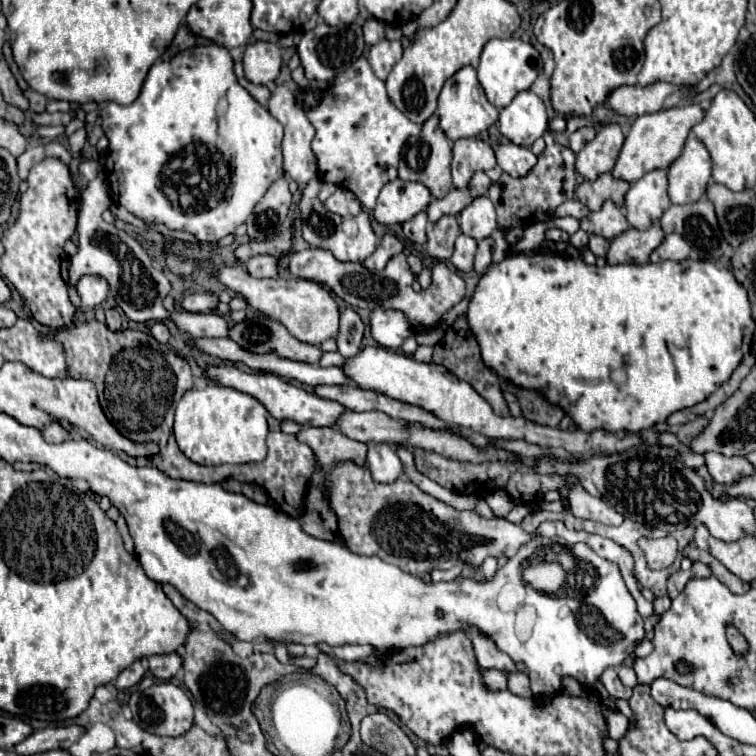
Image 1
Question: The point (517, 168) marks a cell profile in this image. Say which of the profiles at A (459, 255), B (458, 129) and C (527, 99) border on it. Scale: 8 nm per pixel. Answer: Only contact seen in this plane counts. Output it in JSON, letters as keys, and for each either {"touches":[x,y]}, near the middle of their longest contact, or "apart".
{"A":"apart","B":"apart","C":{"touches":[517,144]}}

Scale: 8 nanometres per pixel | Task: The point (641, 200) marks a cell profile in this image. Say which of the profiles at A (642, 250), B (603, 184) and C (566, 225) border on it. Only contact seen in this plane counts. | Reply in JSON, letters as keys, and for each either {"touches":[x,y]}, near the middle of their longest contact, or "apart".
{"A":{"touches":[643,229]},"B":{"touches":[625,195]},"C":"apart"}

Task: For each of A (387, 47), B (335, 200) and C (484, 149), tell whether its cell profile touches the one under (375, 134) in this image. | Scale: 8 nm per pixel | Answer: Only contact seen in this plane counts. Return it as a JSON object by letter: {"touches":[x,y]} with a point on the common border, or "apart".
{"A":{"touches":[372,70]},"B":{"touches":[353,194]},"C":"apart"}

